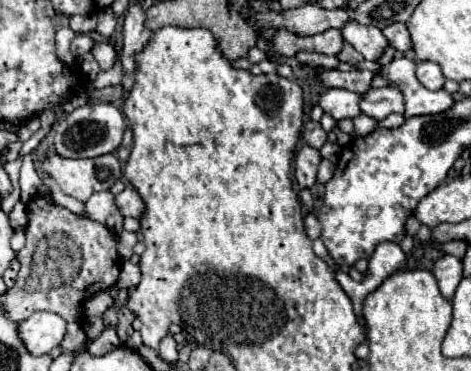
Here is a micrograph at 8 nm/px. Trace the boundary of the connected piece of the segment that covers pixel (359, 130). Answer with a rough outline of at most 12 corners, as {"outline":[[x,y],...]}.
{"outline":[[358,115],[354,137],[364,137],[378,127],[378,121]]}

